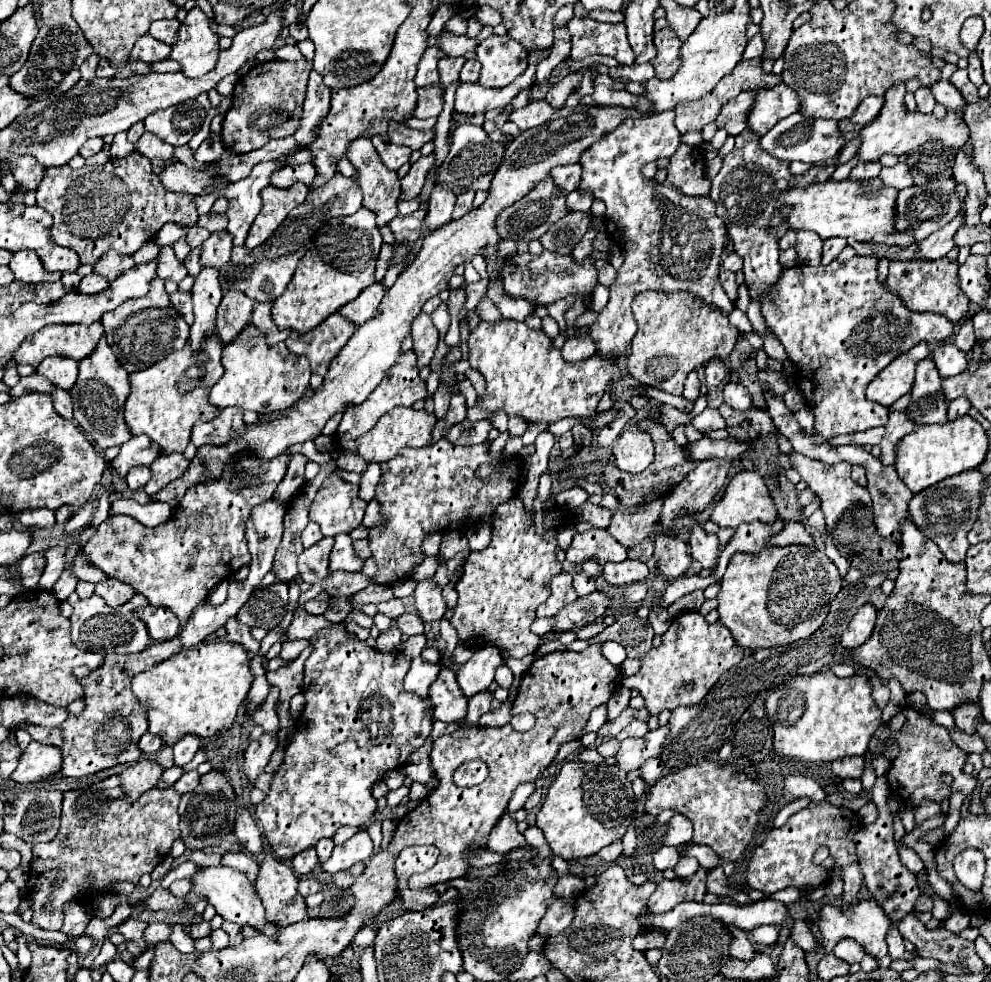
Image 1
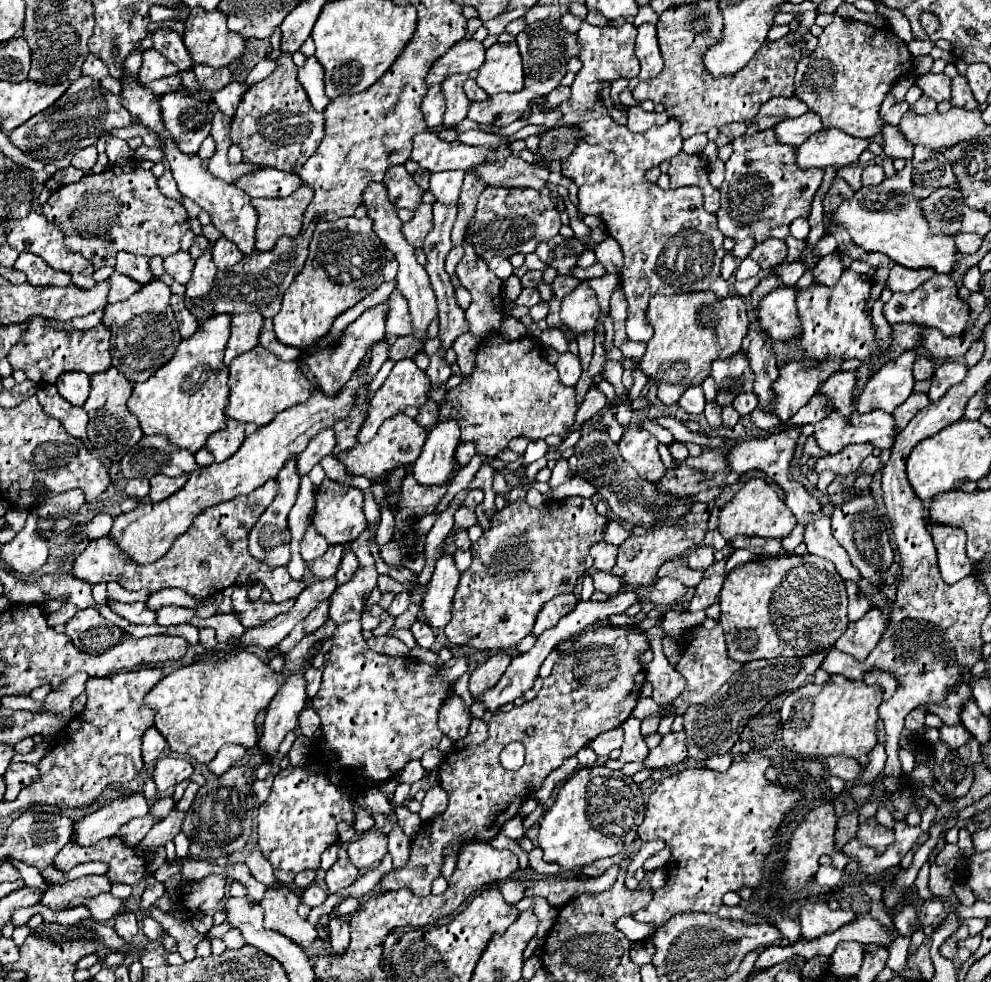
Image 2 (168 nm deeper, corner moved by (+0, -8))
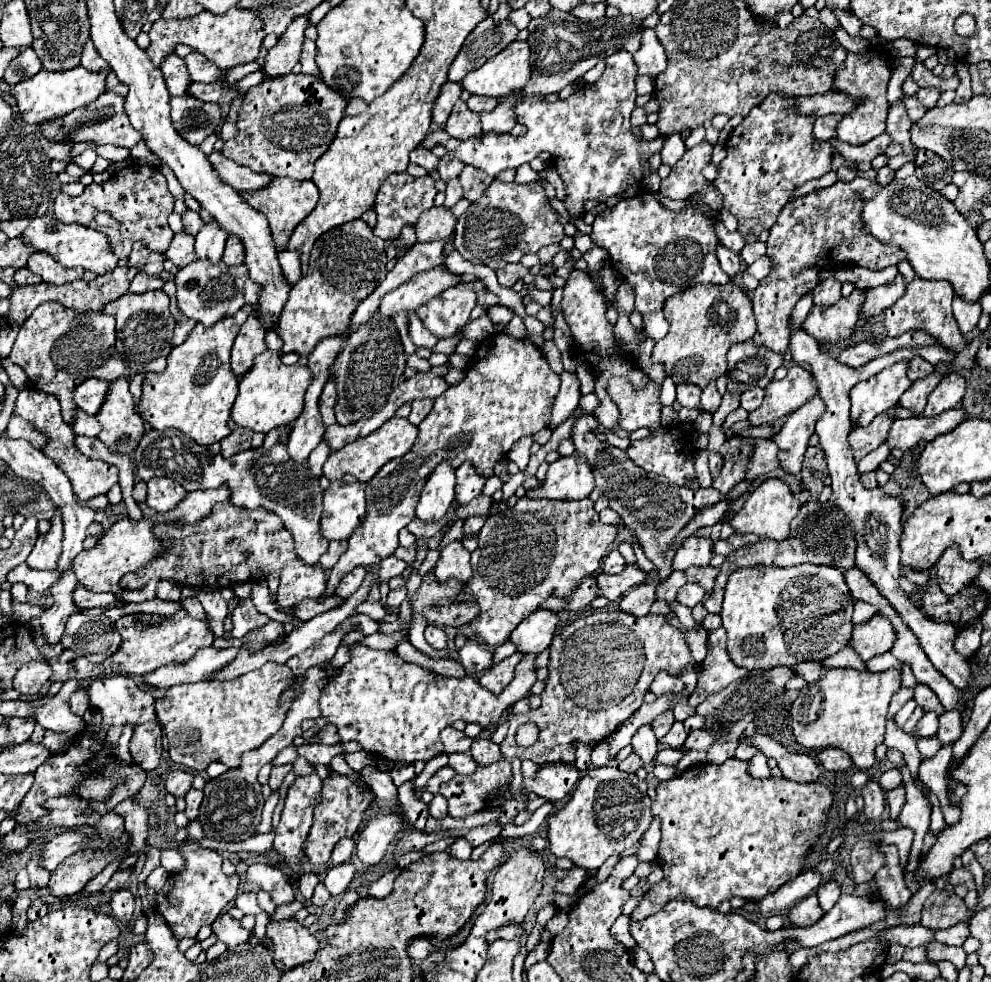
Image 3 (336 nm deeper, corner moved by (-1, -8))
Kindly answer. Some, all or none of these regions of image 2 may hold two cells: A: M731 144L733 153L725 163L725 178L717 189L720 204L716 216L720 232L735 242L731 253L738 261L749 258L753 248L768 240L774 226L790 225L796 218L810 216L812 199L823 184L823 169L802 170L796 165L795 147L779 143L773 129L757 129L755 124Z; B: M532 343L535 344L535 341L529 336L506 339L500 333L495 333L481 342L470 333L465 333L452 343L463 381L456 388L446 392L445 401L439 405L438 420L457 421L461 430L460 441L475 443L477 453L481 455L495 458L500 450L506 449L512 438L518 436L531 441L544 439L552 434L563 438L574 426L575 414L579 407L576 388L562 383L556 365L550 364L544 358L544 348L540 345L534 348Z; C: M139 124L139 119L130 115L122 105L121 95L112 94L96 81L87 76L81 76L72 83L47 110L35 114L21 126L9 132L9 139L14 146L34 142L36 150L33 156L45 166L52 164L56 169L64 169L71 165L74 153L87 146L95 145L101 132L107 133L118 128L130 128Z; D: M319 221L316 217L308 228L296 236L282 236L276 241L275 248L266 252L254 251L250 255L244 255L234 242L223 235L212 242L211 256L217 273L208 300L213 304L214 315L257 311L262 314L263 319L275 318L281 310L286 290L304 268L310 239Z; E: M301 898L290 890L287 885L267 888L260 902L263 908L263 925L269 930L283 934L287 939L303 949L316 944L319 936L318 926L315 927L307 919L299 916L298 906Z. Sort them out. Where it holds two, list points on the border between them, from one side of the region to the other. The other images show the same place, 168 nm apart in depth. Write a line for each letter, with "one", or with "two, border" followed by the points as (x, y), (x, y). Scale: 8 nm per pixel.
A: one
B: two, border (480, 342), (476, 349), (474, 367), (471, 374), (463, 380)
C: one
D: two, border (245, 255), (229, 268), (217, 270)
E: one

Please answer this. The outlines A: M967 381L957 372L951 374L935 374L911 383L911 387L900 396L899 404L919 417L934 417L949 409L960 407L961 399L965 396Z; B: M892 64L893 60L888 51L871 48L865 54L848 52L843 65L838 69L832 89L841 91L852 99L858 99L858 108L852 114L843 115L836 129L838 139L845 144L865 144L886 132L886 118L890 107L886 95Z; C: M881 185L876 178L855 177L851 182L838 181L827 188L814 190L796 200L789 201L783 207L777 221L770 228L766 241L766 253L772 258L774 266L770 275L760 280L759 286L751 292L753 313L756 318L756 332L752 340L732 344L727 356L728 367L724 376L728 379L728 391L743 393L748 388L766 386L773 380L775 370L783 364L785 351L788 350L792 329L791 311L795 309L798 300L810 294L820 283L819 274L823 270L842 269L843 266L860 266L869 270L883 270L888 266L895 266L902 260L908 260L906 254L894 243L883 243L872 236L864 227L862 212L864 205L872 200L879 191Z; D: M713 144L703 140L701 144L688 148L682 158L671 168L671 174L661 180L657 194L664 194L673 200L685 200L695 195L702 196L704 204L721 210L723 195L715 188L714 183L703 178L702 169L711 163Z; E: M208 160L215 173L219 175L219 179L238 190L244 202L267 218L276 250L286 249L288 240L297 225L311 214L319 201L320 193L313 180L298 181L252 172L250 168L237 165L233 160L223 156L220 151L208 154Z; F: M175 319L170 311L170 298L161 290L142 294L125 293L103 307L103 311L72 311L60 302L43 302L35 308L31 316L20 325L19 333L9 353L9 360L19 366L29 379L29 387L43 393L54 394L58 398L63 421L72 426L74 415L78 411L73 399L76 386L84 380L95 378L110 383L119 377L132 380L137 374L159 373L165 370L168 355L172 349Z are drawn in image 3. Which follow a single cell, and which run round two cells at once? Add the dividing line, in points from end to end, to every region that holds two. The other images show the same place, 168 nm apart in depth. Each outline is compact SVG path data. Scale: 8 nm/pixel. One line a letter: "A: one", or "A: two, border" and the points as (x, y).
A: two, border (946, 375), (930, 392), (923, 410), (918, 415)
B: one
C: two, border (752, 339), (760, 346), (766, 346), (782, 355)
D: one
E: two, border (274, 177), (264, 187), (239, 192)
F: two, border (101, 311), (109, 314), (115, 321), (114, 349), (126, 363), (132, 376)

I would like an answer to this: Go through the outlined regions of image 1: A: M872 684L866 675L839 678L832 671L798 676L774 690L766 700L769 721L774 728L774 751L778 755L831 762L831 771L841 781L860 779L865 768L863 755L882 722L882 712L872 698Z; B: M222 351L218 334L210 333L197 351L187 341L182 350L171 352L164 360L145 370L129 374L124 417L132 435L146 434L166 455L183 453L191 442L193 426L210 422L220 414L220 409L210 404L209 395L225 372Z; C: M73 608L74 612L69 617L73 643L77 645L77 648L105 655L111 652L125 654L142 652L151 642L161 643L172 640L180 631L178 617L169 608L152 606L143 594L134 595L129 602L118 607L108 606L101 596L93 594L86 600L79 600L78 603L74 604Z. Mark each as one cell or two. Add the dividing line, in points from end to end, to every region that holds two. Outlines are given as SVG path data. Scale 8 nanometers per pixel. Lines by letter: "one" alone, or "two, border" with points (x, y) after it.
A: two, border (862, 755), (845, 755), (831, 762)
B: one
C: two, border (148, 603), (137, 606), (132, 612), (141, 619), (152, 641)

